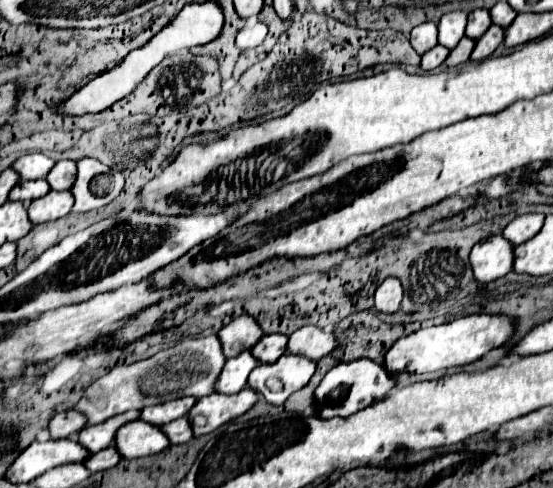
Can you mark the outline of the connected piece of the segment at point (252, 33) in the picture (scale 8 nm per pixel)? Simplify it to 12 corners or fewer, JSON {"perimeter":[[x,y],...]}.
{"perimeter":[[262,21],[240,29],[236,45],[240,49],[258,47],[268,27]]}

